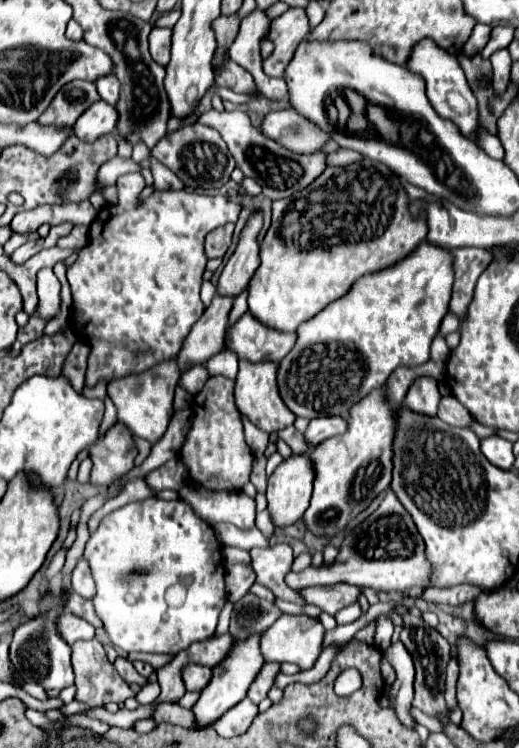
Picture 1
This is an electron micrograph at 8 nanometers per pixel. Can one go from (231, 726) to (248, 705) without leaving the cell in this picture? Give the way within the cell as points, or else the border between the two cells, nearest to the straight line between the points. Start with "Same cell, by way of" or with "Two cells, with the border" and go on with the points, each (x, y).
Same cell, by way of (238, 716)

